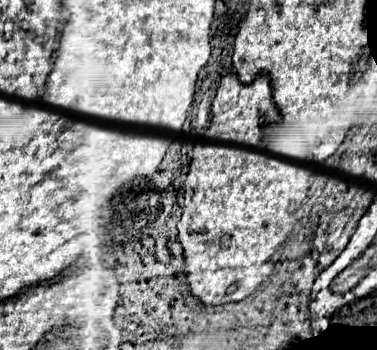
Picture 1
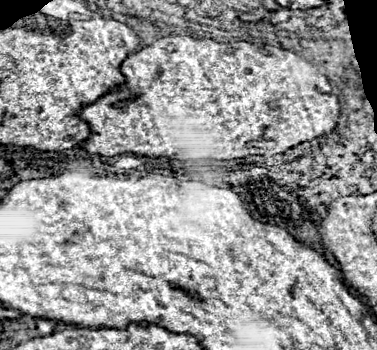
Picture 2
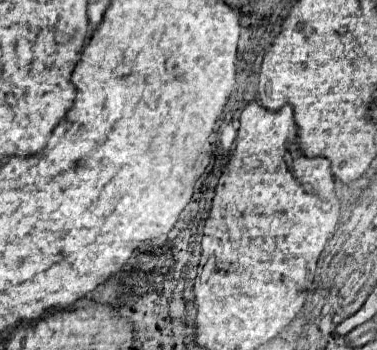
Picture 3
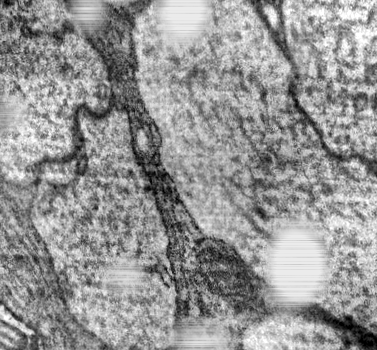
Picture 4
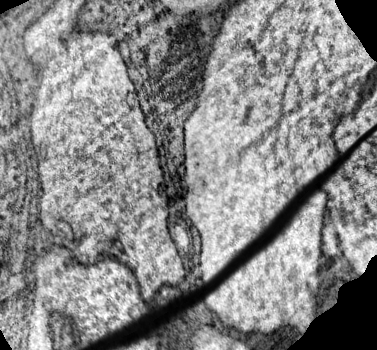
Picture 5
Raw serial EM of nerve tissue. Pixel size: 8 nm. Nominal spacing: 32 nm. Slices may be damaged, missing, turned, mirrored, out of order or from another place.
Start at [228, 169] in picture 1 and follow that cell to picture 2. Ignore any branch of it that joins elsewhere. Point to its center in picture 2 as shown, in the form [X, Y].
[202, 100]

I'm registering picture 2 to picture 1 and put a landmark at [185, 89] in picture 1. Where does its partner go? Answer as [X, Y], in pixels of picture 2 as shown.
[105, 186]

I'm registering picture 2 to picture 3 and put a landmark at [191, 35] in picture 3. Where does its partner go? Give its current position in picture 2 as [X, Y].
[43, 226]

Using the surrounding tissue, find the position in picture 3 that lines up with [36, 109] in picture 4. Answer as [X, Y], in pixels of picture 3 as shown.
[333, 107]

